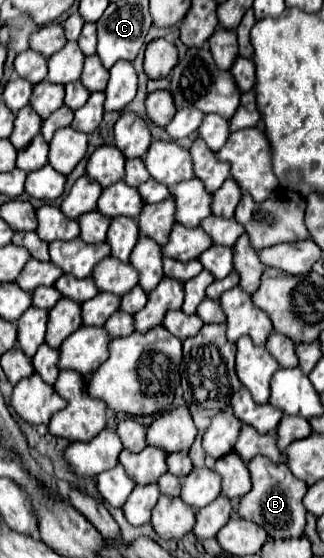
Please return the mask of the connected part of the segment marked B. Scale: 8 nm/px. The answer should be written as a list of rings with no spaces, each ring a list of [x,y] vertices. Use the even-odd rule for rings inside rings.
[[[254,457],[248,463],[248,469],[252,475],[252,491],[246,493],[240,501],[240,517],[258,523],[270,537],[300,537],[306,525],[306,507],[302,505],[302,497],[308,485],[296,479],[286,463],[274,463],[268,457]]]

